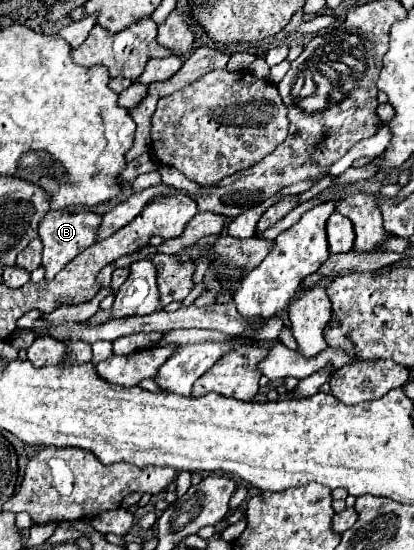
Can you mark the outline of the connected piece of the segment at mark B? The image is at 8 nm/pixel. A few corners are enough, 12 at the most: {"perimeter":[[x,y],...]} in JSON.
{"perimeter":[[48,212],[38,236],[46,280],[94,244],[102,216]]}

